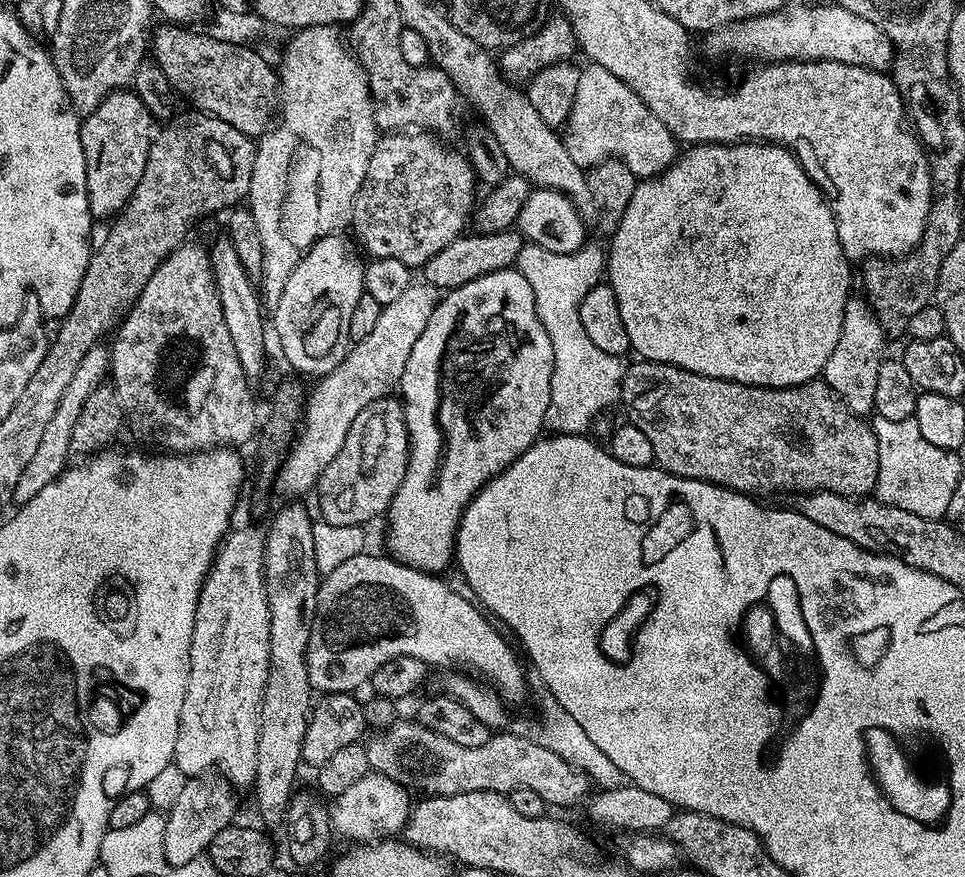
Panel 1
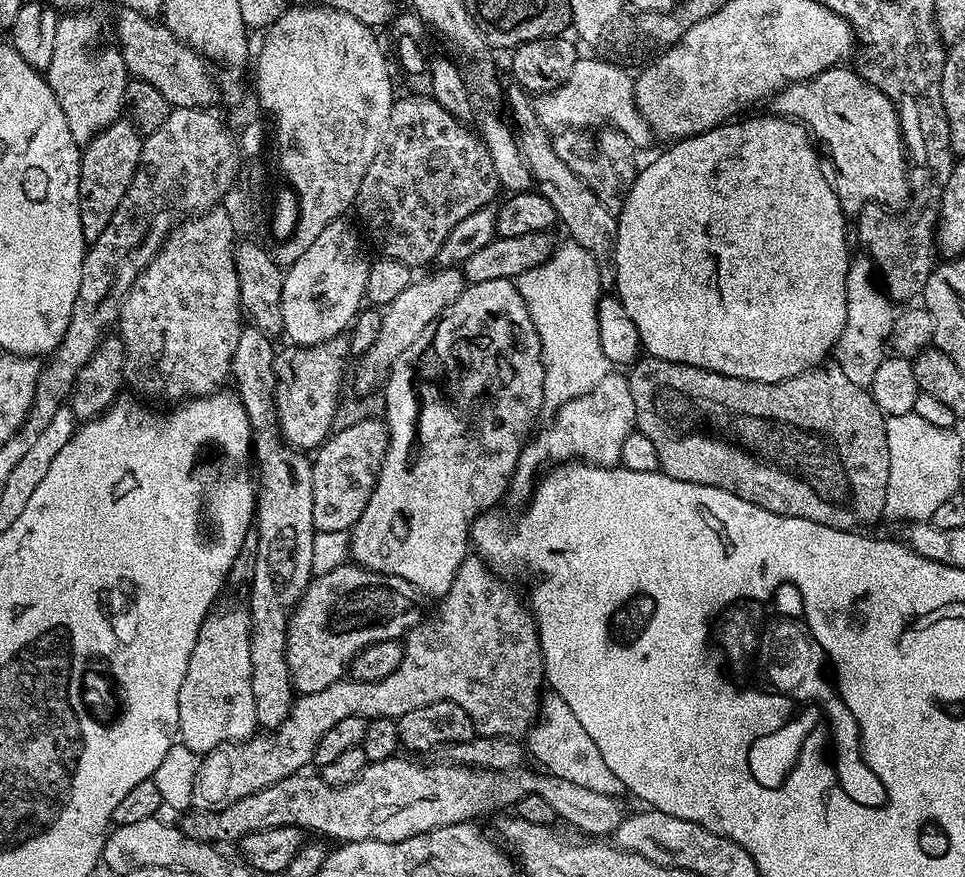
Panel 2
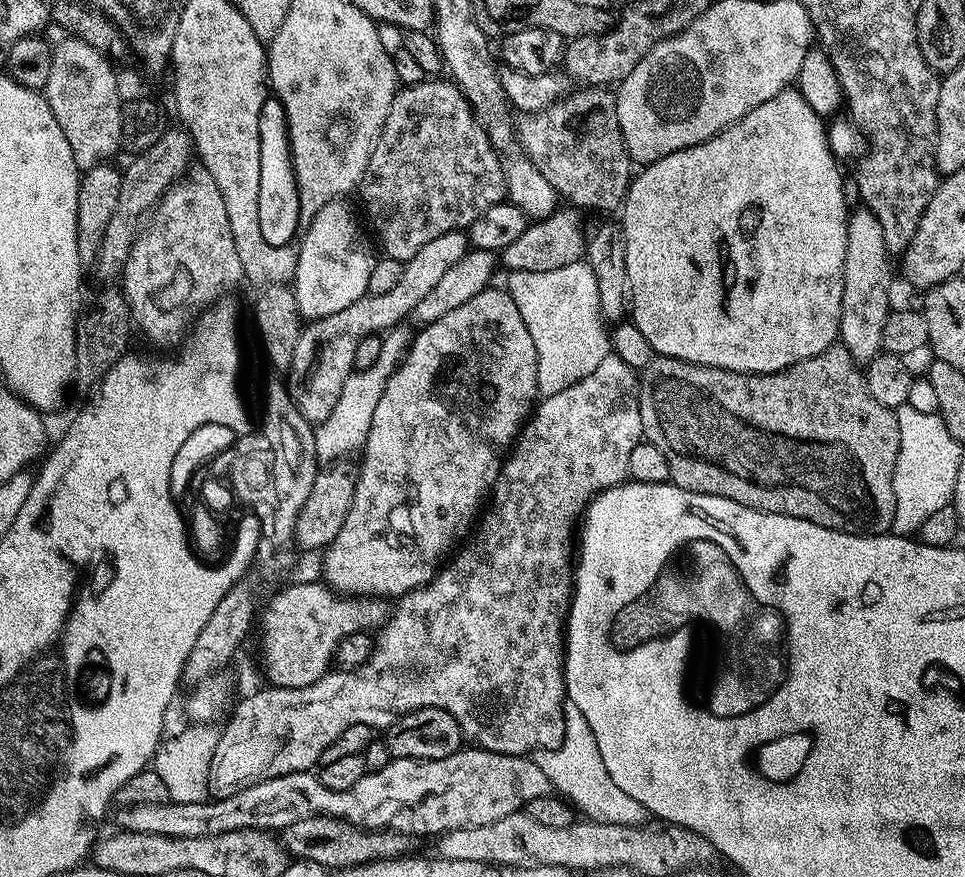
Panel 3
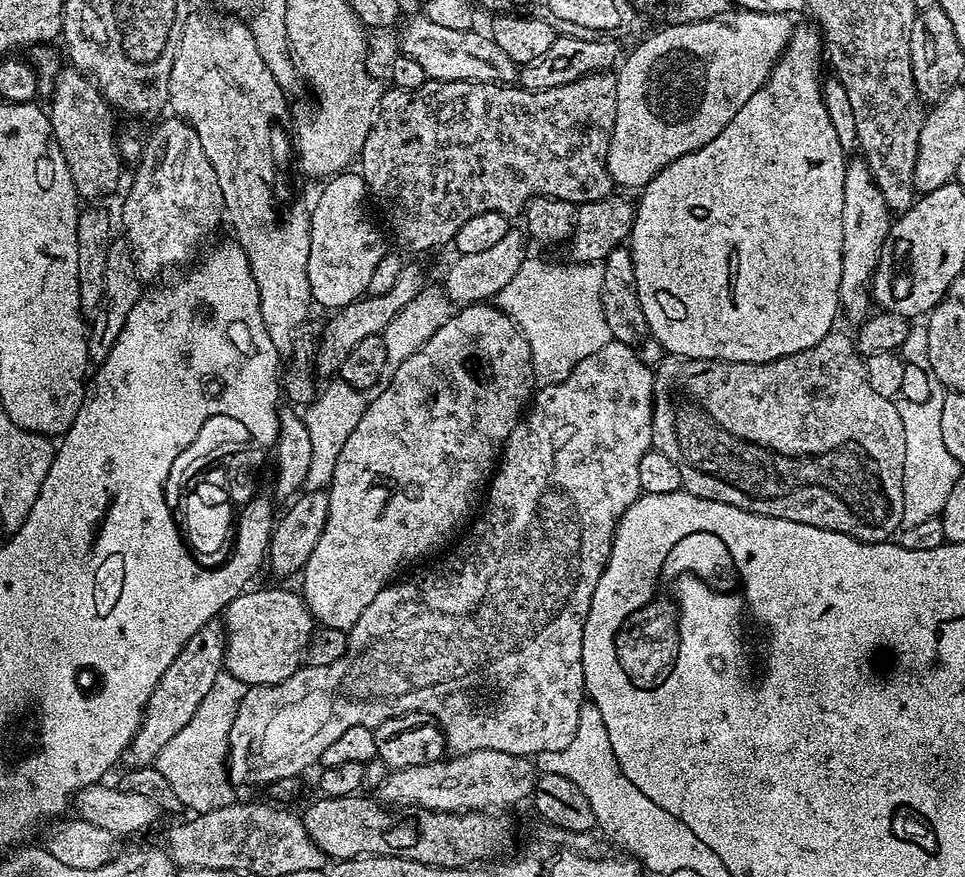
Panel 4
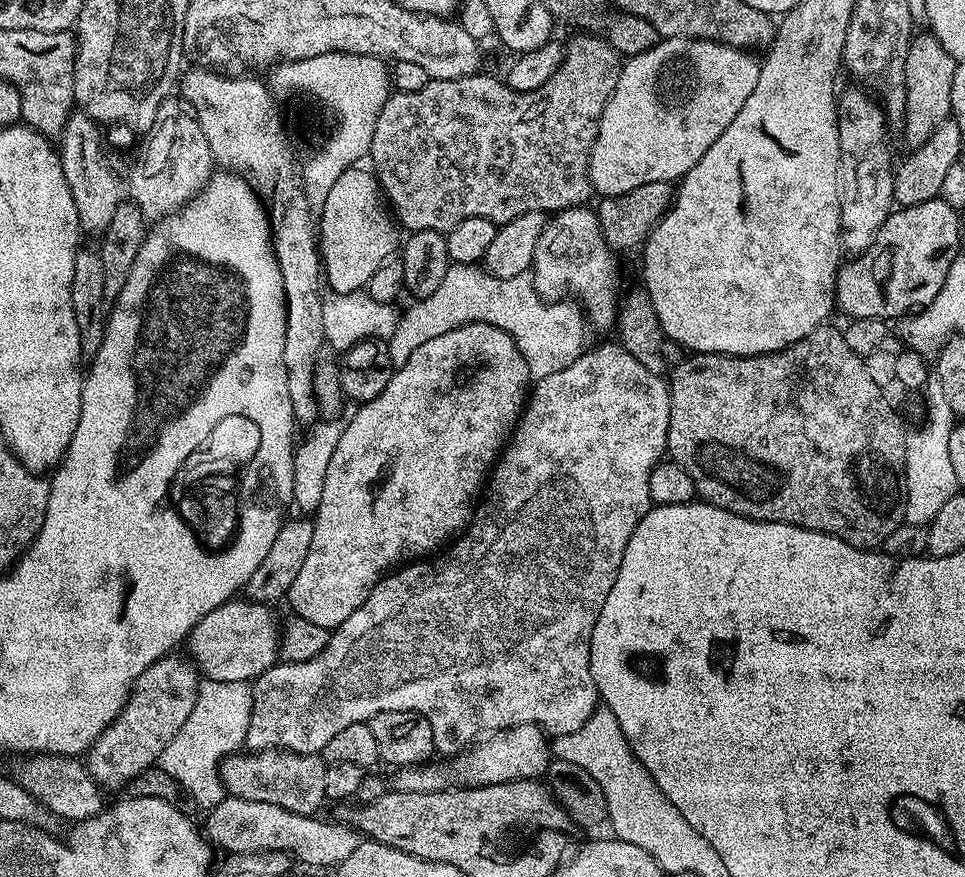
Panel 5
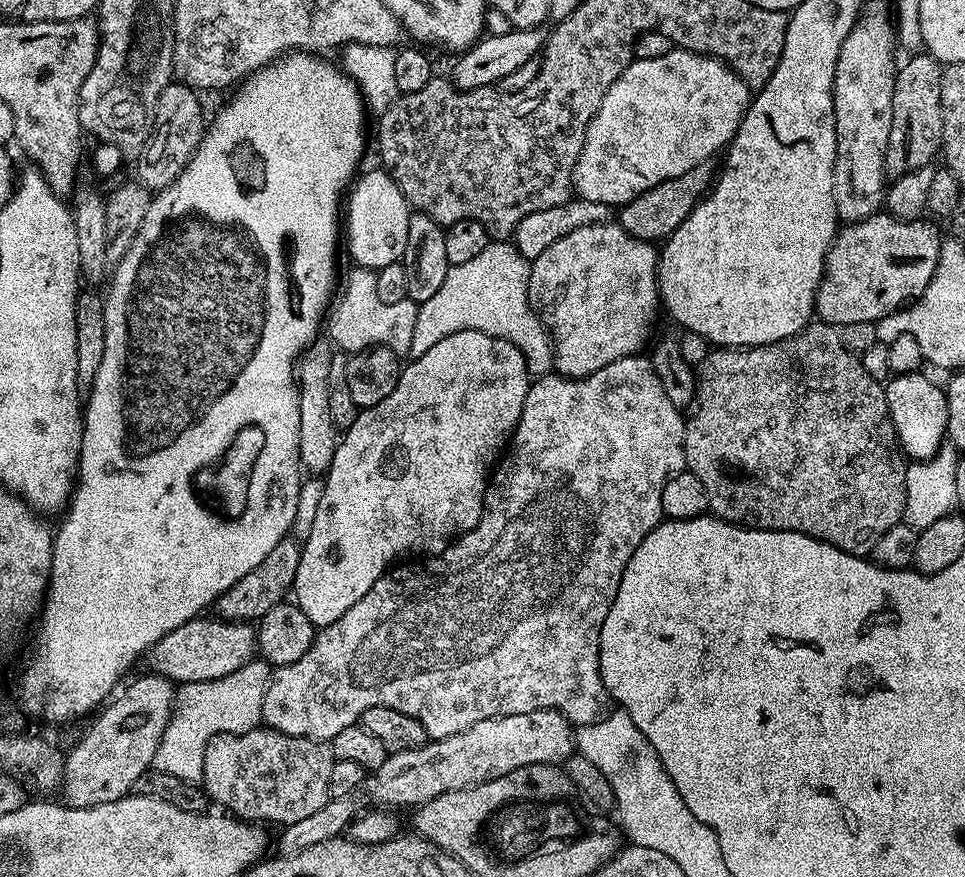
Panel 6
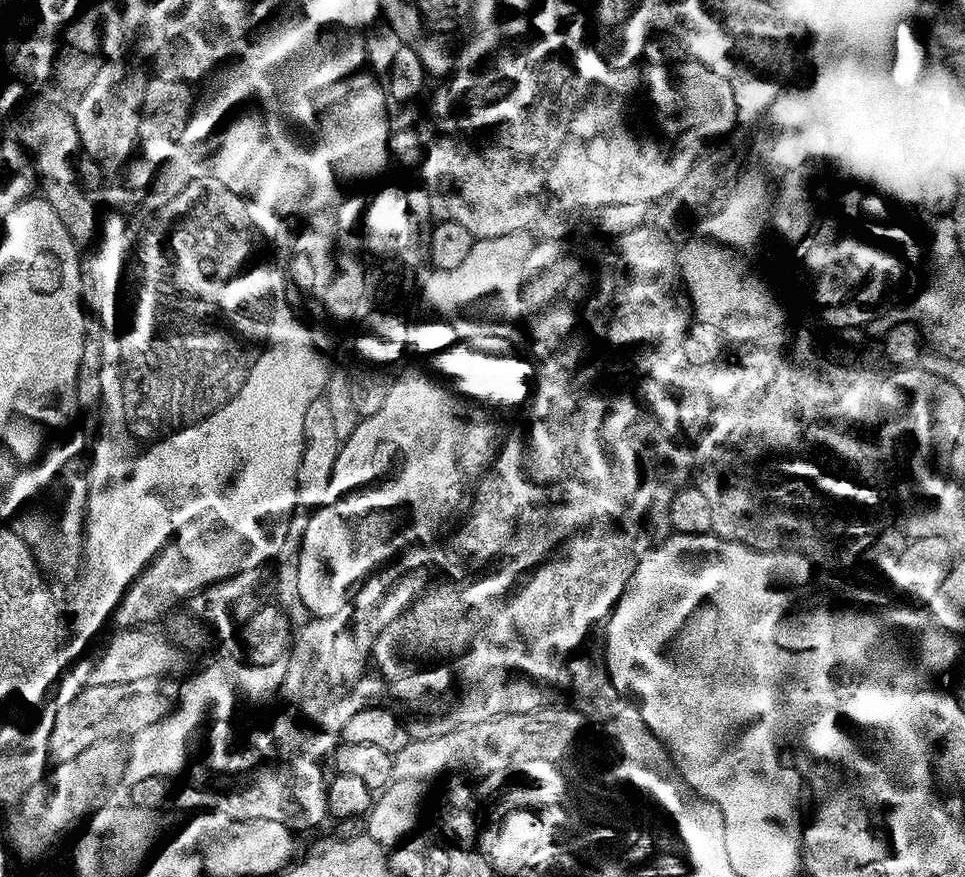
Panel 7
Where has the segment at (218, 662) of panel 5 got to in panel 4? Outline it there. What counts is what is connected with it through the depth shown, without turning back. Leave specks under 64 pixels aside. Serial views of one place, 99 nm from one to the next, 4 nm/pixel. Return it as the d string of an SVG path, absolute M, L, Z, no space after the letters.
M256 588L251 590L245 590L240 593L238 598L234 598L224 608L222 613L222 623L224 625L224 631L227 633L227 640L225 642L225 656L224 656L224 668L234 678L238 678L246 685L253 684L277 684L282 682L286 678L290 678L290 674L294 674L305 663L306 653L308 645L312 642L312 633L314 631L314 619L312 611L306 606L303 595L299 591L291 592L288 588Z

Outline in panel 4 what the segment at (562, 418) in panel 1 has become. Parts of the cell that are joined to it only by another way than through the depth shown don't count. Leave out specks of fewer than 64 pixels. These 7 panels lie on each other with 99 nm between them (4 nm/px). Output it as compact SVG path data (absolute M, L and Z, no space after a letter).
M525 258L522 266L518 266L518 274L502 286L502 290L494 298L496 307L503 310L518 326L518 330L526 338L532 355L532 365L537 385L557 384L562 378L570 378L574 366L582 362L582 358L590 358L597 350L602 350L613 340L610 326L606 326L606 318L602 315L602 270L603 263L590 264L543 264L540 260Z

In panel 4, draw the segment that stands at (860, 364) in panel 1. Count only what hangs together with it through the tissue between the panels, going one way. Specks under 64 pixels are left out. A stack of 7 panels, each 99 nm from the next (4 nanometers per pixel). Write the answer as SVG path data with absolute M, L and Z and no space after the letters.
M862 158L845 163L846 178L842 186L842 282L840 283L840 312L848 320L863 322L874 308L872 276L882 254L888 232L892 228L893 213L882 198L882 190L870 174L870 166Z

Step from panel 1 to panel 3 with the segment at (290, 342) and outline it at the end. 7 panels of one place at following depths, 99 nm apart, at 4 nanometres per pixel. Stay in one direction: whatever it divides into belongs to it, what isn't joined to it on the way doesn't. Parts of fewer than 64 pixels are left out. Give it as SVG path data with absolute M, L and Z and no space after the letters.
M339 199L322 206L298 240L296 274L290 281L290 287L297 298L301 317L308 322L335 314L368 294L370 270L374 270L378 256L365 225L356 221L351 206L344 203L348 202Z

